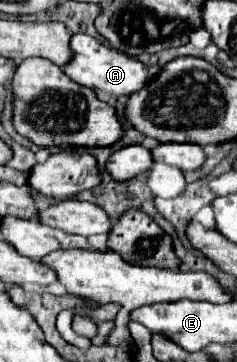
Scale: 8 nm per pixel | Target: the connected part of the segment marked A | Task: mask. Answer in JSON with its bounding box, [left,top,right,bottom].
[63,34,151,104]

